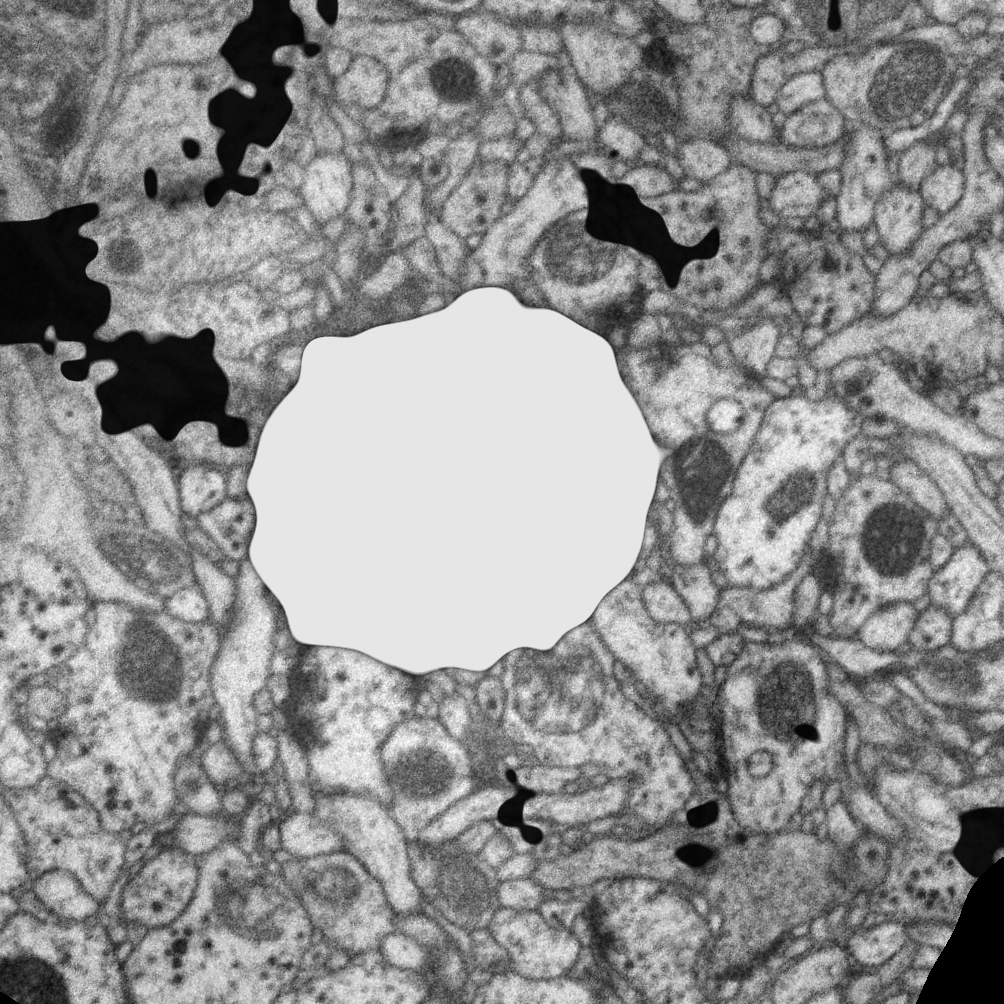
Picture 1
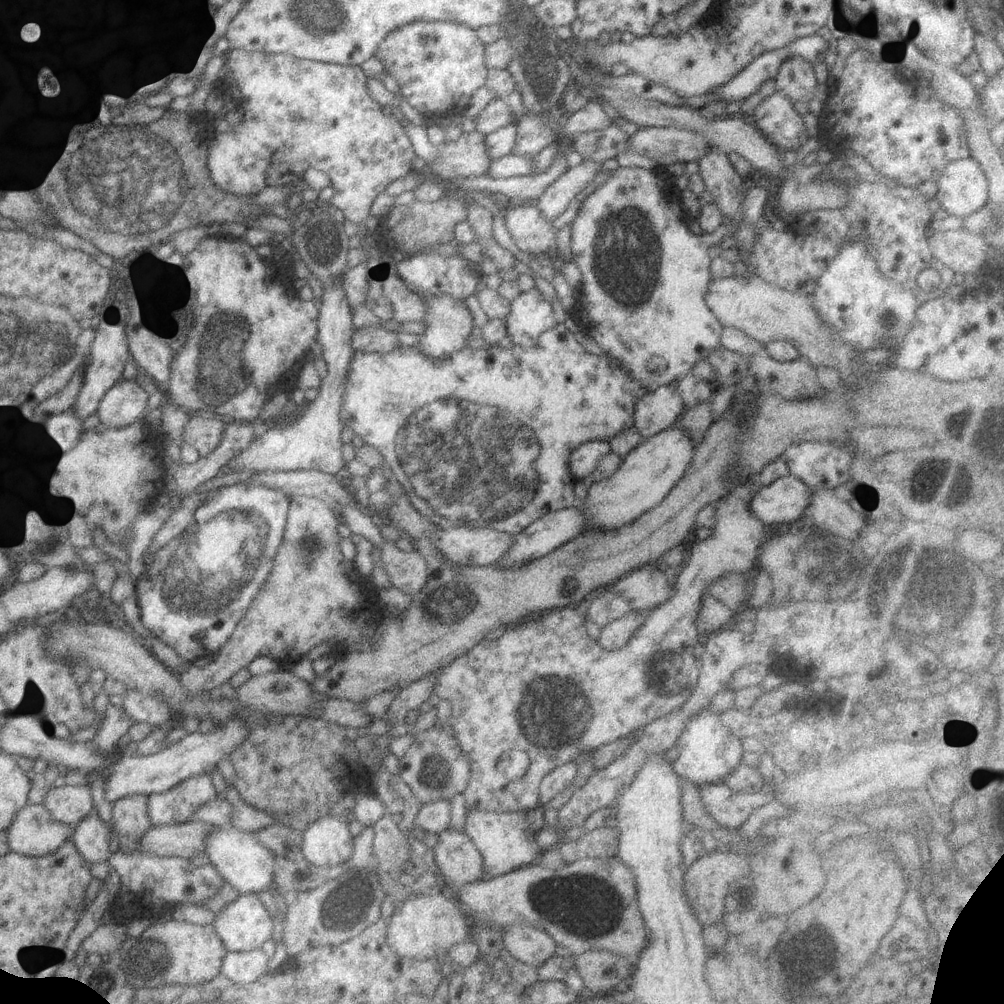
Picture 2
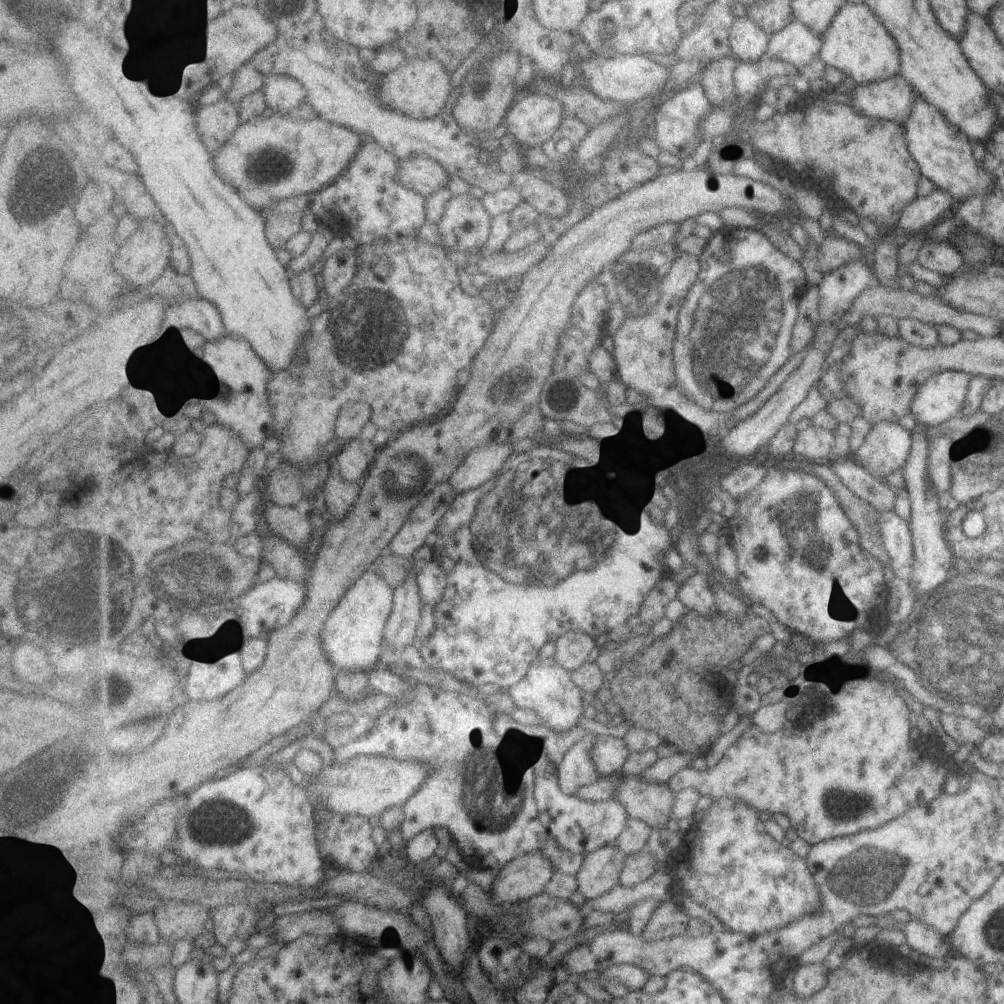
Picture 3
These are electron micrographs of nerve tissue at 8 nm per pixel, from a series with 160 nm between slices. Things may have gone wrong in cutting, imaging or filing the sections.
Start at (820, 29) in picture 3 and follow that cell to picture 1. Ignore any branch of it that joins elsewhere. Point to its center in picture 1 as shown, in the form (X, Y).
(900, 278)

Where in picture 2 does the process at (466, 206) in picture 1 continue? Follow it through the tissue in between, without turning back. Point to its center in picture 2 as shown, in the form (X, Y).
(552, 783)

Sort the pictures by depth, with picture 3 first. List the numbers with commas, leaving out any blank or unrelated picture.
3, 2, 1

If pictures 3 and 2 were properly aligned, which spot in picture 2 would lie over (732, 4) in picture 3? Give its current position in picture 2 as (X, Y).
(91, 866)

